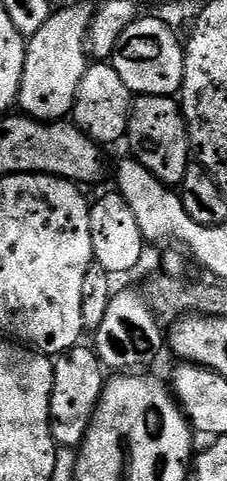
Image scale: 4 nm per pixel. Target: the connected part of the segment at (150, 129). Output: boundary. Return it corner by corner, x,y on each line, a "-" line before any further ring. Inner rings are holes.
138,96
130,110
130,131
128,141
133,159
138,160
160,183
167,186
181,185
188,166
192,163
190,133
186,131
186,117
182,114
181,103
173,96

